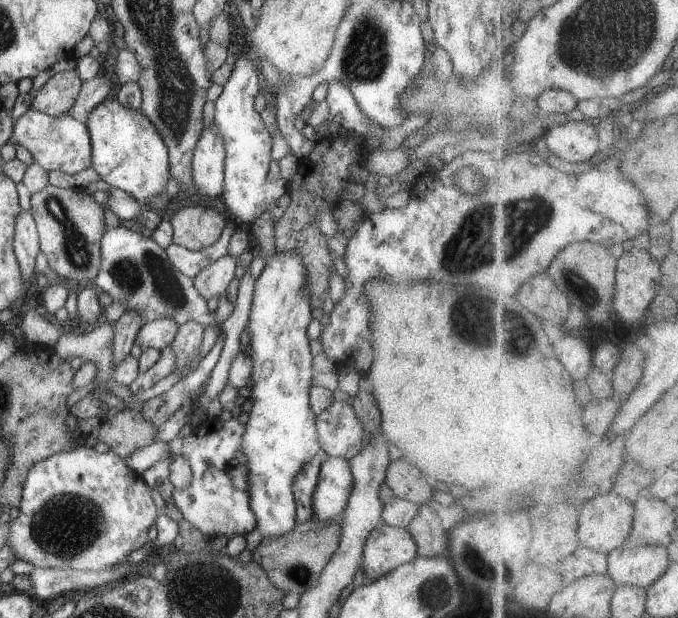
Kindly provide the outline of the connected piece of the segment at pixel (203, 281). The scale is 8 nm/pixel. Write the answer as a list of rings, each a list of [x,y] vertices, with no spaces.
[[[225,255],[206,266],[204,270],[200,270],[193,279],[198,294],[207,301],[213,297],[219,297],[235,279],[236,267],[237,258]]]

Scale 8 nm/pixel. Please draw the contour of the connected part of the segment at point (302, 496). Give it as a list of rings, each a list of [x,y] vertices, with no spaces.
[[[317,457],[302,466],[292,484],[296,500],[296,522],[314,522],[312,498],[318,483],[321,461]]]

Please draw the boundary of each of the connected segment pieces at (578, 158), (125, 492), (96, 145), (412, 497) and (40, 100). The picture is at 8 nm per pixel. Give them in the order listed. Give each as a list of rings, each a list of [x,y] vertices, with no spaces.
[[[567,122],[543,131],[550,152],[569,163],[588,162],[602,148],[599,129],[588,122]]]
[[[84,445],[74,448],[74,450],[64,451],[54,454],[37,464],[34,464],[22,484],[21,504],[18,518],[12,520],[9,524],[9,535],[4,543],[4,546],[12,546],[14,554],[18,560],[30,563],[35,567],[54,568],[58,570],[74,570],[74,571],[98,571],[104,568],[108,569],[122,561],[127,561],[128,556],[137,549],[144,547],[150,543],[148,538],[148,529],[156,521],[158,516],[157,508],[152,499],[152,490],[143,482],[136,472],[132,472],[124,459],[114,454],[114,452],[99,453],[94,447],[88,448]]]
[[[114,96],[100,102],[85,120],[91,144],[92,168],[114,189],[130,194],[138,204],[164,194],[170,176],[169,154],[158,130],[140,111],[122,106]]]
[[[404,458],[391,460],[384,480],[385,485],[397,498],[417,506],[434,501],[432,483],[416,466]]]
[[[75,70],[58,72],[38,90],[31,109],[52,117],[66,115],[73,111],[82,84]]]

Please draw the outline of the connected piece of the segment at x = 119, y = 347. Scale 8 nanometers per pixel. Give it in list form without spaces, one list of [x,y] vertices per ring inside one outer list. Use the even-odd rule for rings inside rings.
[[[126,312],[122,317],[113,323],[112,358],[114,368],[128,355],[131,355],[132,346],[136,342],[138,330],[144,326],[136,312]]]

